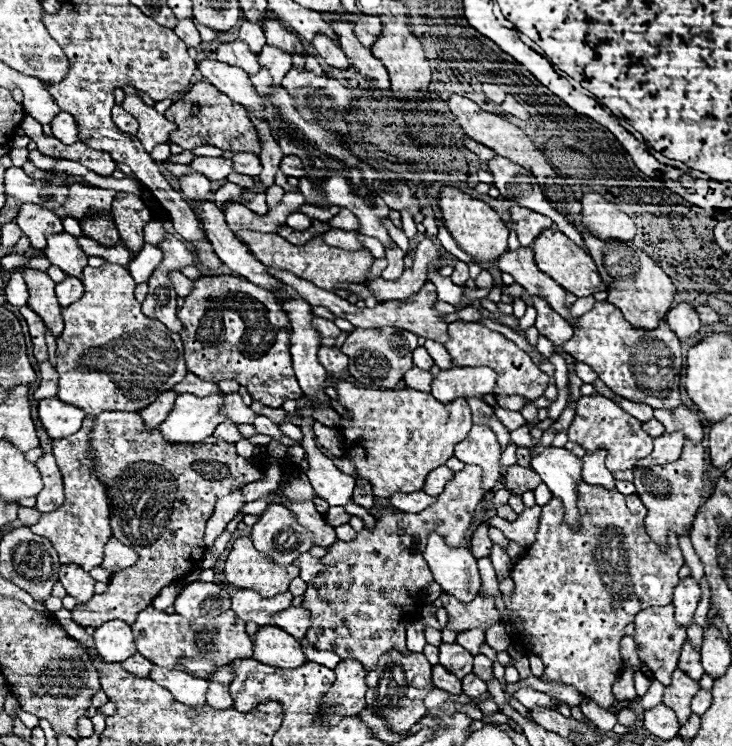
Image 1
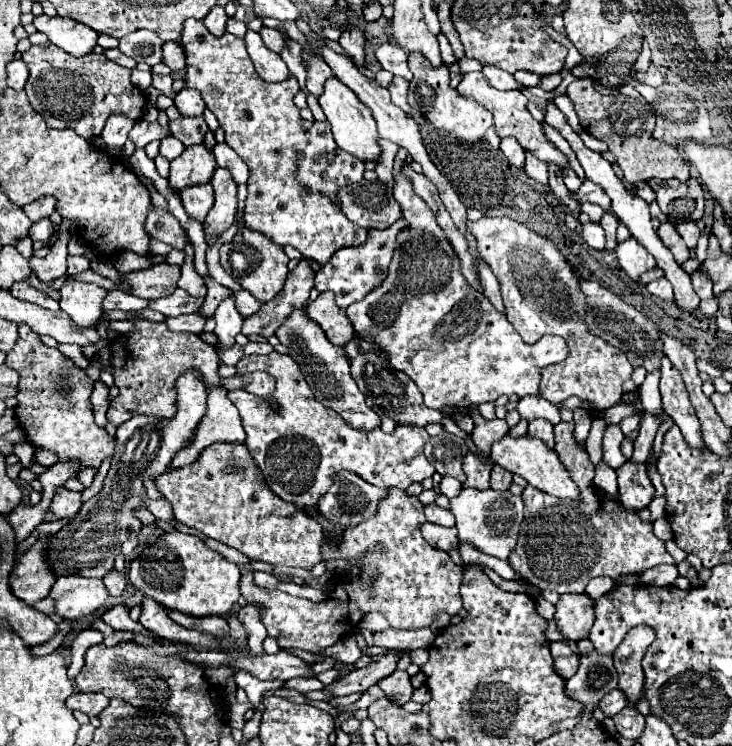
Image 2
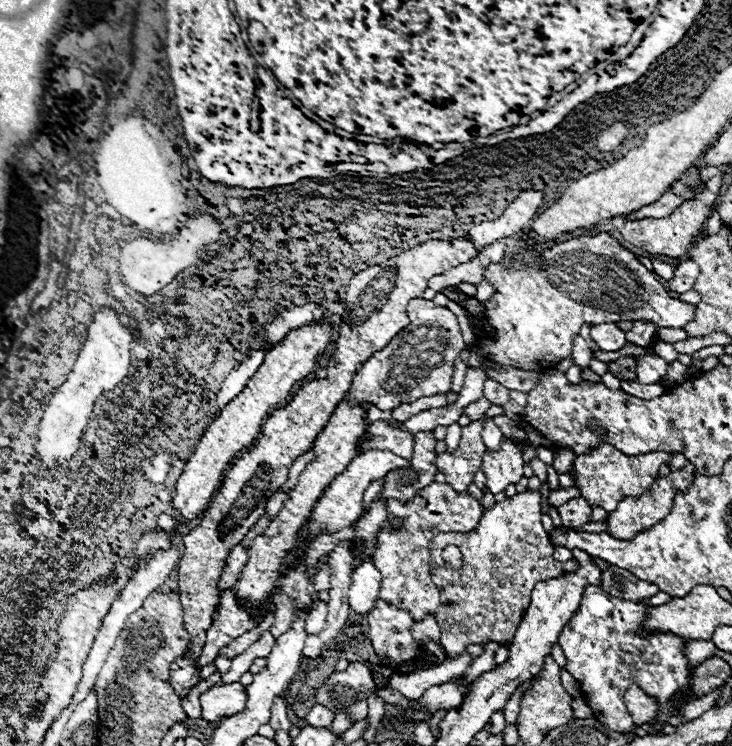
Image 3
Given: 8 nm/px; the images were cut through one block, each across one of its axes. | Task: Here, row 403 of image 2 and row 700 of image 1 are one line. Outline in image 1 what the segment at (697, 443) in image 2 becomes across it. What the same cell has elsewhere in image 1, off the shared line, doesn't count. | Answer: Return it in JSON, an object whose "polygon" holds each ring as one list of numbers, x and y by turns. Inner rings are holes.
{"polygon":[[674,670,672,672,672,682,666,686,664,690,664,698,662,698,662,704,668,706,670,710,674,710,680,726,688,722,688,716,692,714,690,712,690,700,692,696,700,690,698,682,694,682,692,678,684,676,682,670]]}

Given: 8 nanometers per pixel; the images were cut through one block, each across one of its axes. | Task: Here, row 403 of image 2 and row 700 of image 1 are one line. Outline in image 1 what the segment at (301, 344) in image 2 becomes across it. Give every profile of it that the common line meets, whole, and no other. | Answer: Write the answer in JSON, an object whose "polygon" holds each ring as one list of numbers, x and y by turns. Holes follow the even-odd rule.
{"polygon":[[340,660,334,668,336,680,332,688,322,696,320,712,316,720,324,720,326,726,336,726,346,716,356,716,366,708,366,670,356,660]]}

